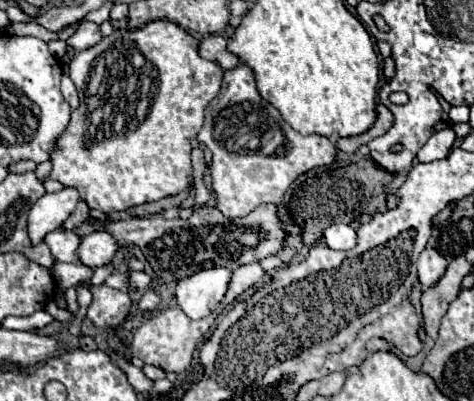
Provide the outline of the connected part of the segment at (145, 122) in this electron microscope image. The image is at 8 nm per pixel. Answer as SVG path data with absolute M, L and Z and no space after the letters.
M169 19L151 21L137 31L117 29L95 47L75 53L69 63L69 77L79 91L79 107L71 113L67 129L55 143L49 179L75 187L91 209L105 213L159 201L181 193L181 189L189 193L185 207L193 207L191 139L197 137L205 107L217 97L223 79L223 69L199 55L199 39Z

